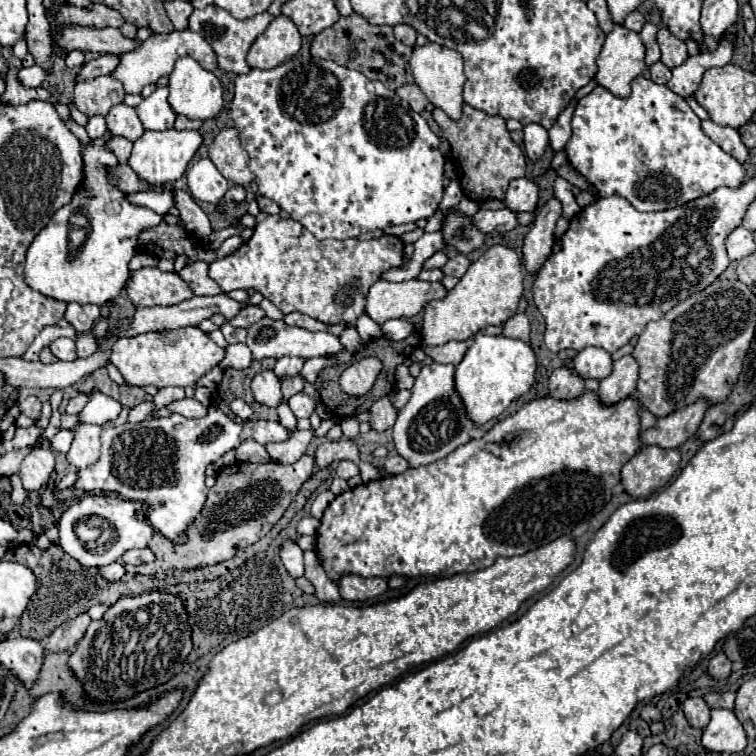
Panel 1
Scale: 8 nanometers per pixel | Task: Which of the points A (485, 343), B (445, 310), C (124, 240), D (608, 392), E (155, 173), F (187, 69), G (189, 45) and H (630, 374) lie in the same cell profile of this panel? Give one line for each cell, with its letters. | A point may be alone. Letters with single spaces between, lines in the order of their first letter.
A
B
C
D H
E
F
G

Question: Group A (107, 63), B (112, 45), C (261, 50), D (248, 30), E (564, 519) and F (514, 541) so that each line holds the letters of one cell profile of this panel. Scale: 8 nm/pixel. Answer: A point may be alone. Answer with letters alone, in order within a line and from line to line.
A
B
C
D
E F

